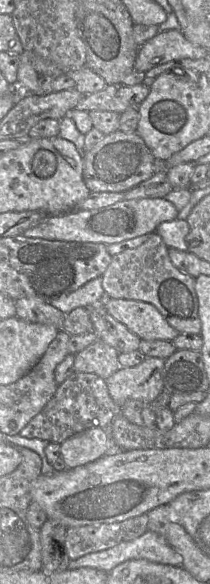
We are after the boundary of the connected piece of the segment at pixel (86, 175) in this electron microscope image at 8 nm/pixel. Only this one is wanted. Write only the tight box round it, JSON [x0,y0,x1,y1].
[83,130,159,192]

